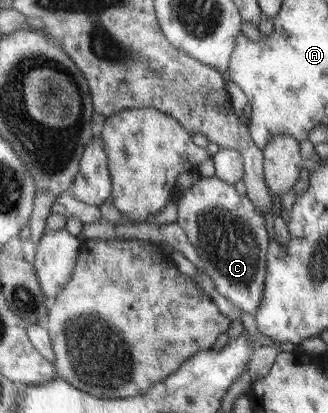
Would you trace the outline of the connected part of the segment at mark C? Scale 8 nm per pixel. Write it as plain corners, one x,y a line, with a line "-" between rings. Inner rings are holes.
217,176
201,177
177,197
178,218
175,221
184,230
190,242
202,258
206,274
212,277
216,290
225,296
240,311
256,315
262,301
267,273
267,252
270,236
264,221
264,214
248,194
240,195
234,185

